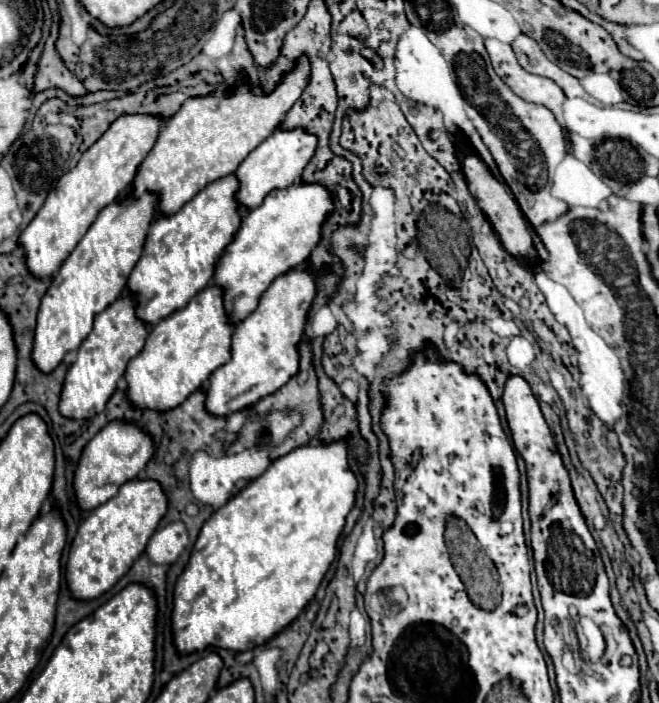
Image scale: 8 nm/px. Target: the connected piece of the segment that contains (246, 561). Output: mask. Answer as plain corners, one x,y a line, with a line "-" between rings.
337,440
291,450
291,454
271,462
239,496
221,506
203,524
189,562
175,582
171,632
177,654
191,654
205,648
253,650
293,622
315,596
319,582
335,560
337,538
355,504
355,490
357,478
347,464
347,444
345,440

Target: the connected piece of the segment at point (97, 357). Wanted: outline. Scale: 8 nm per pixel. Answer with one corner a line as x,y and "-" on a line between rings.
121,294
121,298
97,314
91,334
81,342
77,358
67,370
59,402
61,416
73,420
89,420
103,412
107,400
117,388
119,378
125,372
127,362
139,354
147,334
149,328
135,318
135,298
131,294

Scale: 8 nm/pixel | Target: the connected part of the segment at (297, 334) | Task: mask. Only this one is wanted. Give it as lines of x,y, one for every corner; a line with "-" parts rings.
305,268
279,276
261,296
255,312
235,324
231,336
231,360
217,368
205,390
205,406
213,416
229,416
249,408
261,398
277,392
299,370
297,344
303,336
307,310
315,296
315,274

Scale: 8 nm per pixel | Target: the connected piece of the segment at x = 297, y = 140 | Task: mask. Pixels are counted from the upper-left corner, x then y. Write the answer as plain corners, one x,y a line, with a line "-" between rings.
275,130
267,140
263,140
235,170
235,176
239,180
239,190
235,194
235,202
241,210
253,210
257,208
265,196
277,188
287,188
295,180
301,178
303,168
311,160
311,154
315,154
317,138
313,134
303,134
303,130

